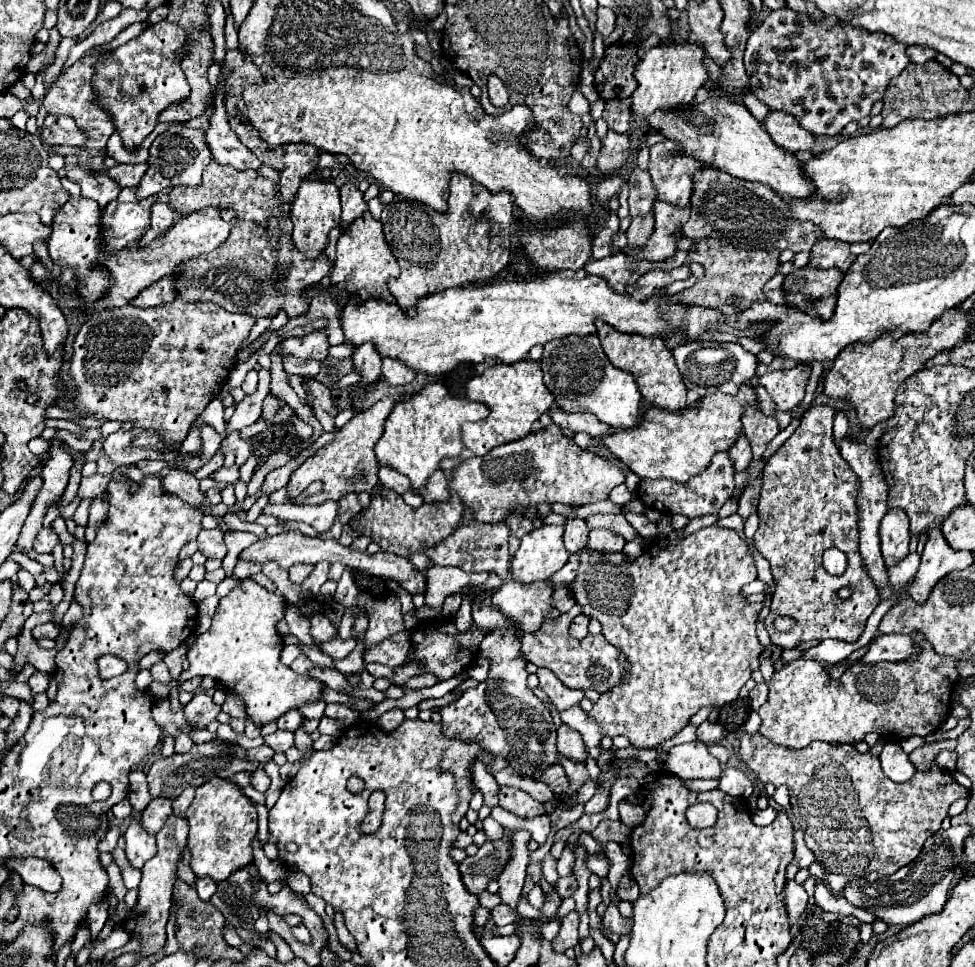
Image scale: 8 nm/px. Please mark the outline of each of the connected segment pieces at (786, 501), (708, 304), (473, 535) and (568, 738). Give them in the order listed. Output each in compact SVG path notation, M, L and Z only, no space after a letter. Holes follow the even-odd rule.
M811 406L793 436L771 456L763 470L763 488L757 504L759 528L753 536L757 550L771 564L771 572L775 578L775 594L771 598L769 616L765 620L765 628L771 636L771 642L779 648L797 648L801 642L811 640L843 640L857 642L863 634L865 622L871 612L879 604L879 596L875 596L875 584L867 580L863 568L859 568L859 534L857 534L857 508L855 508L855 474L849 464L841 458L839 448L833 440L833 416L835 410L829 406ZM827 548L839 548L847 554L849 566L843 576L831 576L823 568L823 552ZM843 586L853 588L853 596L849 600L841 600L837 590ZM777 616L789 616L795 620L795 626L789 632L777 632L773 628L773 620Z
M701 238L695 242L695 246L689 250L687 262L697 262L705 268L705 276L701 282L695 286L679 292L673 296L675 304L685 304L685 306L703 306L703 308L715 308L723 312L725 316L743 312L751 308L753 302L763 302L763 286L777 274L779 270L779 254L781 250L745 250L737 248L725 240L717 238Z
M463 522L451 536L443 538L433 548L427 548L427 556L437 566L457 566L465 572L493 572L507 580L511 556L508 550L509 528L505 522L483 524L483 522Z
M565 724L557 730L557 752L573 762L587 762L587 750L581 734Z

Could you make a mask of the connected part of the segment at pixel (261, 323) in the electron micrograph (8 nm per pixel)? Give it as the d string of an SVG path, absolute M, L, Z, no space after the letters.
M260 318L250 331L248 338L242 343L238 353L256 340L271 324L272 318Z

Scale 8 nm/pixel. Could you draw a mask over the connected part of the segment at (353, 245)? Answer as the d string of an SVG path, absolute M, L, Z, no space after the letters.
M365 212L363 216L359 216L357 220L353 220L351 224L347 224L341 230L341 236L337 240L337 260L335 260L335 266L329 274L333 286L345 282L345 288L339 296L341 304L345 304L347 292L351 292L349 296L359 296L361 302L365 302L369 298L395 302L395 298L391 296L389 288L387 288L387 278L397 276L397 274L399 274L399 266L387 246L385 238L383 238L381 222L375 220L369 212Z

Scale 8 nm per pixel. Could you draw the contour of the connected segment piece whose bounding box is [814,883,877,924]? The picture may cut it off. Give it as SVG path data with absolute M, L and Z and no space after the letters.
M817 883L814 890L816 904L825 912L839 913L840 915L854 916L860 921L872 924L877 917L868 910L855 907L841 896L835 896L823 884Z

